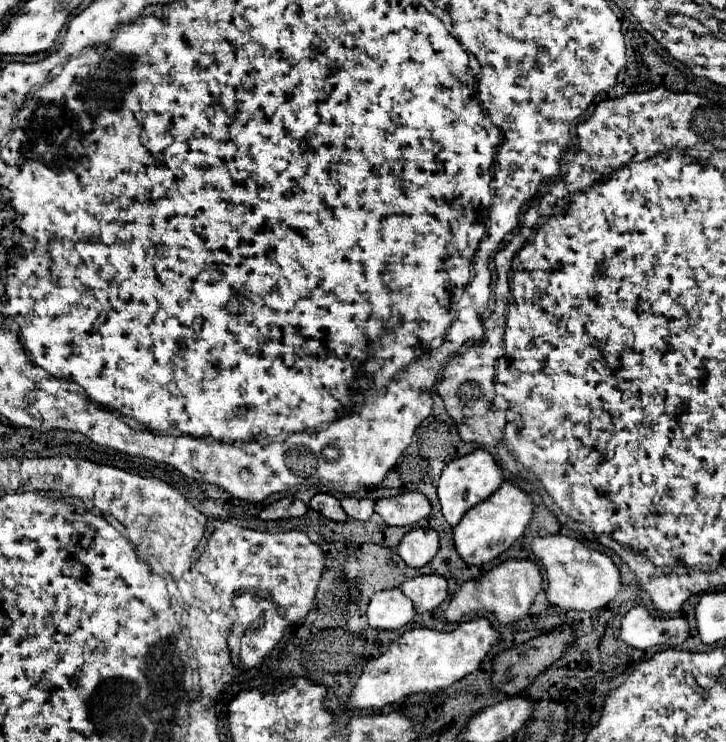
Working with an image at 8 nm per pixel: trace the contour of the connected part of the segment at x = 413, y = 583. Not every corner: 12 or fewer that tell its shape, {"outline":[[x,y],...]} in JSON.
{"outline":[[441,575],[405,581],[401,591],[417,613],[445,601],[447,581]]}

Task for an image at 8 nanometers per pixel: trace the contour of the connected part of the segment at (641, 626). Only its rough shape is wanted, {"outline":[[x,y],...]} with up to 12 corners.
{"outline":[[633,607],[621,639],[635,649],[677,647],[689,635],[683,617],[657,619]]}

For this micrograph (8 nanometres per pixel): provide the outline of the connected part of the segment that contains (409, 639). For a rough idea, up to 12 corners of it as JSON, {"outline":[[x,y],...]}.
{"outline":[[487,619],[413,629],[371,659],[345,709],[447,689],[499,641]]}

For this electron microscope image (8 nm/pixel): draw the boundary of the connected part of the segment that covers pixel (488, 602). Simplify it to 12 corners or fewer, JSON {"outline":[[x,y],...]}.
{"outline":[[509,559],[463,583],[445,611],[527,617],[543,583],[533,561]]}

